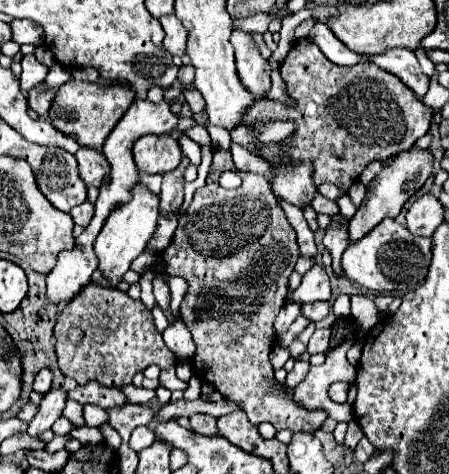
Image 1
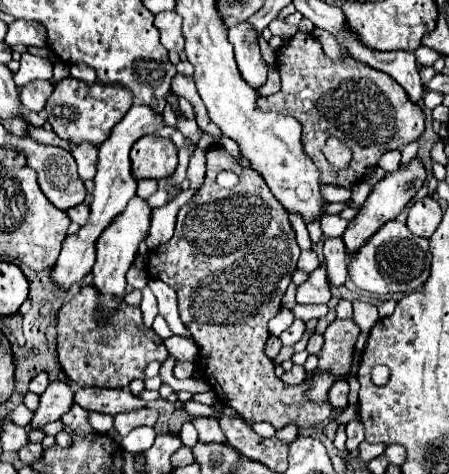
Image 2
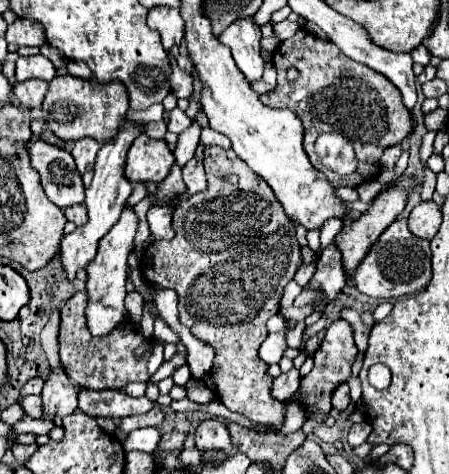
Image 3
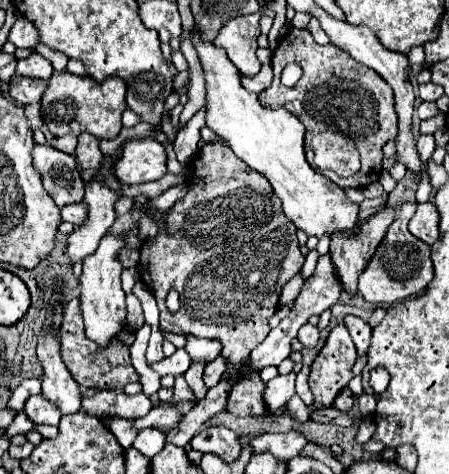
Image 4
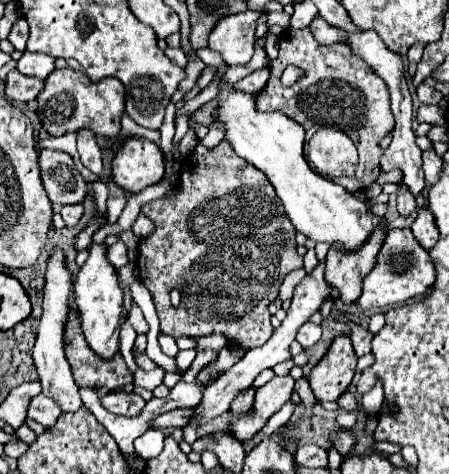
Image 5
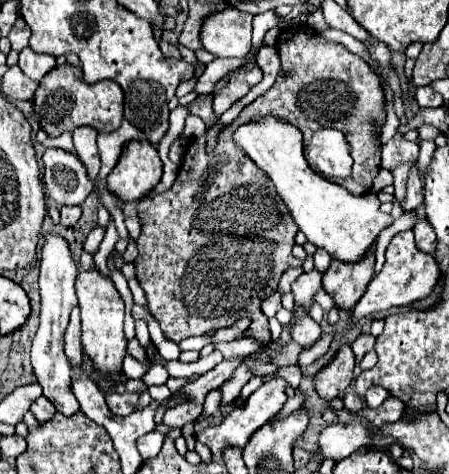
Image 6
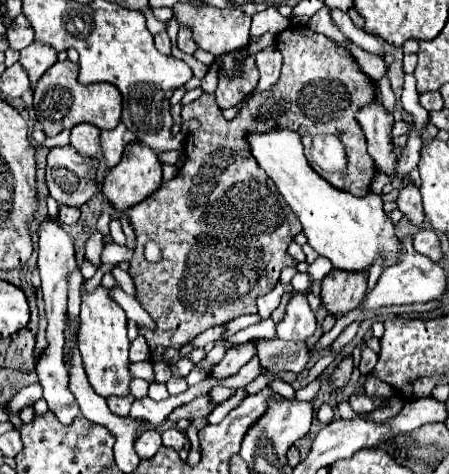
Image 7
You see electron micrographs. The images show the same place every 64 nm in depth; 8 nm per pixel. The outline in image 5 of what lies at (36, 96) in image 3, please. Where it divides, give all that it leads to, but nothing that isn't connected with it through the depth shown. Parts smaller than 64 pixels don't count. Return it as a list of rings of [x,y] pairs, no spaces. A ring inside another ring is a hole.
[[[16,68],[8,72],[6,76],[6,98],[14,102],[30,102],[40,94],[40,88],[44,88],[42,80],[28,78],[20,74]]]

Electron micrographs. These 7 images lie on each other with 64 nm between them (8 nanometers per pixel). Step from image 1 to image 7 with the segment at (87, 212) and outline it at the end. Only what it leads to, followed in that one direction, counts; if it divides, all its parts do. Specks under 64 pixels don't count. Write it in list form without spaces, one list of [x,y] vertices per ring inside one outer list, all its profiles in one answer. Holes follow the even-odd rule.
[[[60,206],[60,212],[58,212],[60,224],[74,224],[78,218],[80,218],[80,210],[78,210],[78,208],[72,208],[72,206]]]

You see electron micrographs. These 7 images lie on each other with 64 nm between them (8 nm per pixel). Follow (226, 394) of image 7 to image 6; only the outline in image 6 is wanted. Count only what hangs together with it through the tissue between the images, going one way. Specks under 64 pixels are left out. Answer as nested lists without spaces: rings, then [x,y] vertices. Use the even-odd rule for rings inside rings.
[[[212,389],[206,396],[204,402],[204,412],[196,419],[195,422],[204,420],[209,415],[216,415],[219,412],[219,404],[222,395],[219,389]]]

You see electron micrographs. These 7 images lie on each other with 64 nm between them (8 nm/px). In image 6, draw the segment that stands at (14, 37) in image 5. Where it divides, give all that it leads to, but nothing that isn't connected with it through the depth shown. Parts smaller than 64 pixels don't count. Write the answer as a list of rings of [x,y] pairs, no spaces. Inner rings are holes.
[[[18,16],[16,24],[12,26],[12,30],[10,30],[10,34],[8,34],[8,40],[10,40],[10,44],[12,44],[12,50],[16,50],[16,52],[24,50],[24,48],[28,46],[28,38],[30,38],[30,28],[28,28],[28,24],[24,22],[24,18]]]

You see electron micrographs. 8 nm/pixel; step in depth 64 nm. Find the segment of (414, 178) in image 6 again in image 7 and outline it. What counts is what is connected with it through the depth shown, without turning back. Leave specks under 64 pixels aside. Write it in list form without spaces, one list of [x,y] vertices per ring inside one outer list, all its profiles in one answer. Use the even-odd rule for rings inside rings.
[[[410,184],[408,188],[400,190],[400,196],[398,196],[398,200],[396,200],[400,212],[408,218],[410,224],[414,224],[414,226],[418,226],[418,228],[420,228],[422,222],[424,222],[424,210],[422,210],[420,198],[422,198],[422,196],[420,196],[418,186]]]

